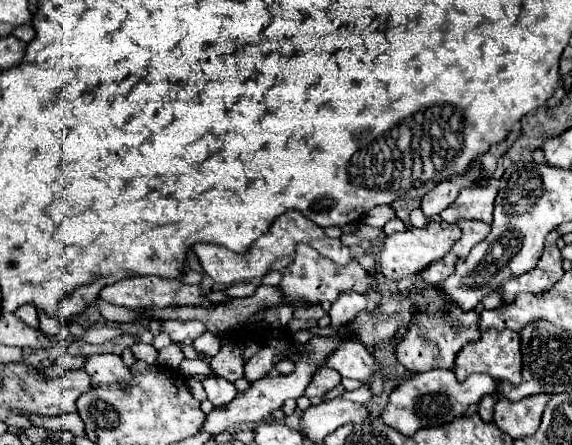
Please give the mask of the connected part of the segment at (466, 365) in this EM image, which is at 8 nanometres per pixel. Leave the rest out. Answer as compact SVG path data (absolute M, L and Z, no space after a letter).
M494 329L482 333L482 337L470 345L466 345L466 349L462 349L462 353L458 353L456 357L456 379L464 381L468 375L472 373L488 373L494 379L506 379L514 385L518 385L520 381L520 371L522 371L522 351L520 351L520 333L514 333L510 329L504 329L502 333L496 333Z

